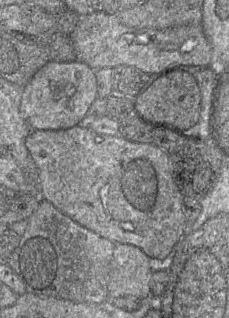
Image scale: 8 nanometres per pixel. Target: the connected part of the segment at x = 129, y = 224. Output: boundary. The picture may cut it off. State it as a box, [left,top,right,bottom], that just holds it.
[25,125,186,260]

